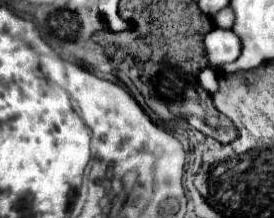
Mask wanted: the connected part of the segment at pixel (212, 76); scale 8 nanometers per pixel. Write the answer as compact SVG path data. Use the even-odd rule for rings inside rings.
M203 69L199 73L199 81L201 81L201 87L213 95L213 91L217 91L217 71L215 69Z

